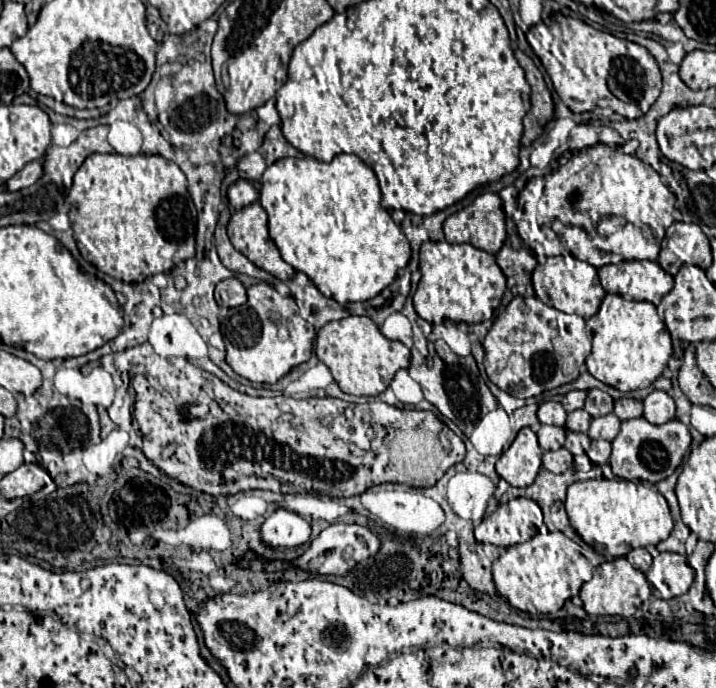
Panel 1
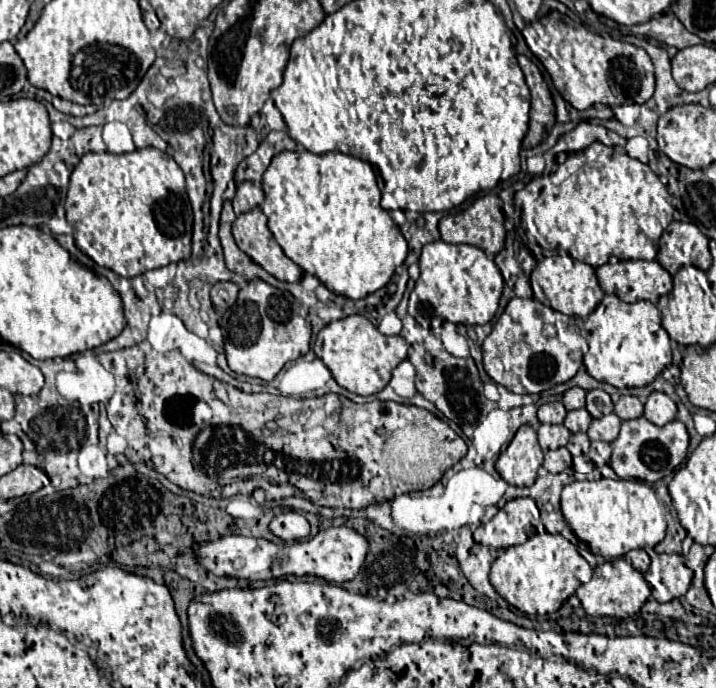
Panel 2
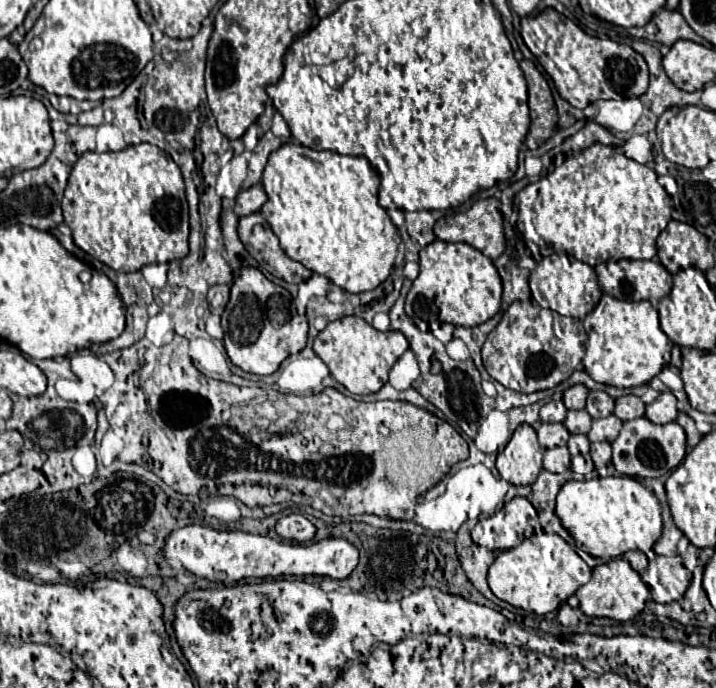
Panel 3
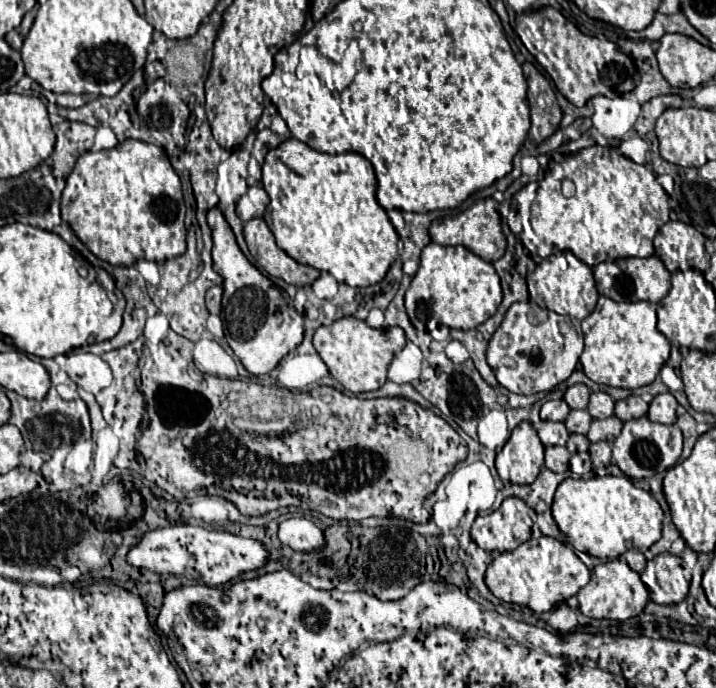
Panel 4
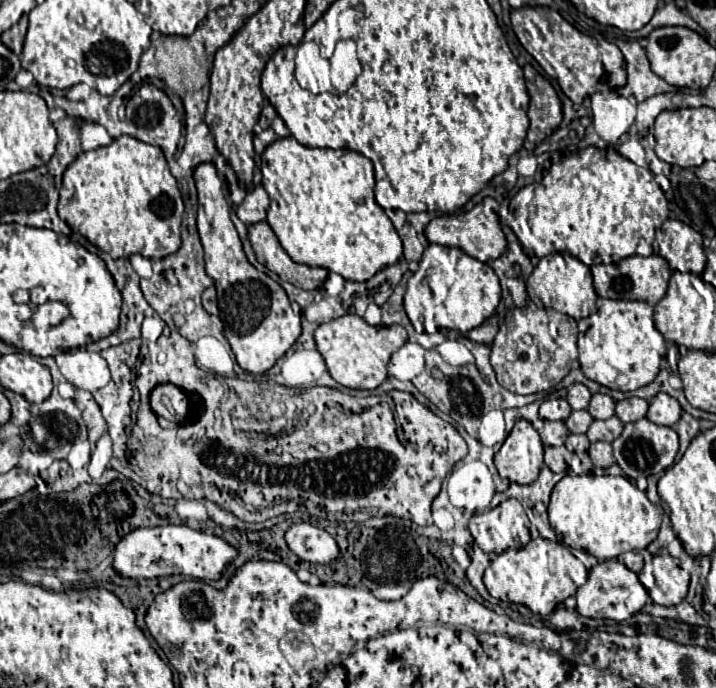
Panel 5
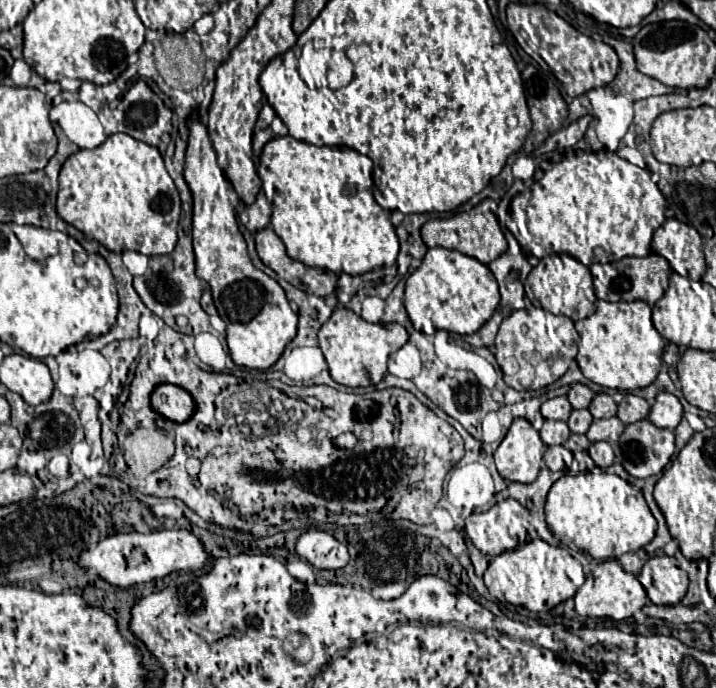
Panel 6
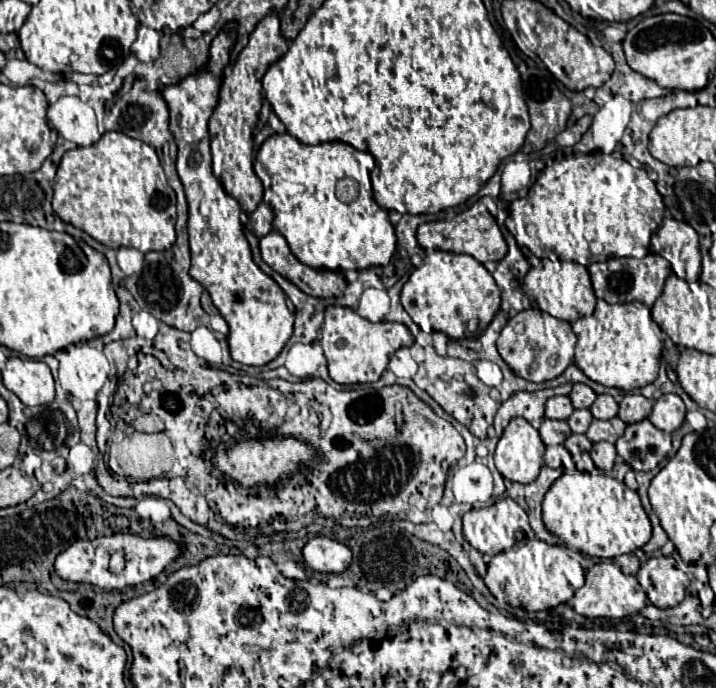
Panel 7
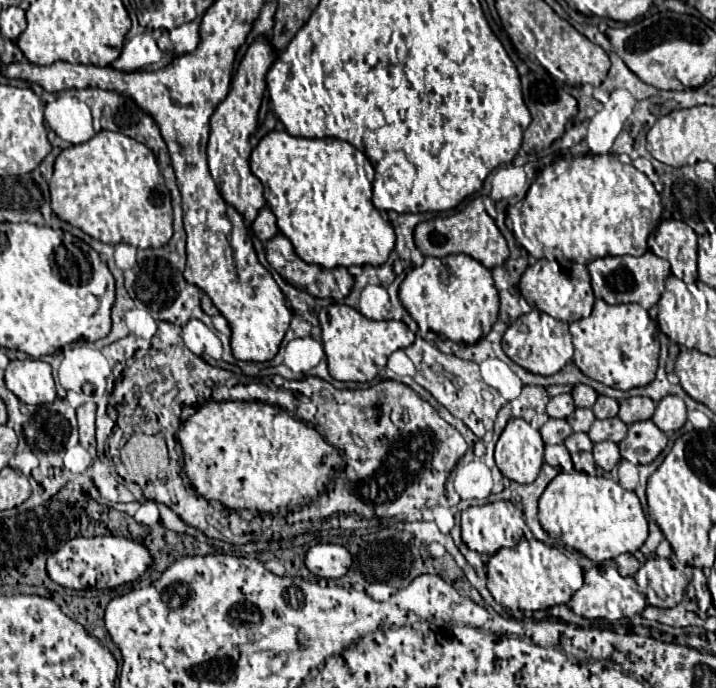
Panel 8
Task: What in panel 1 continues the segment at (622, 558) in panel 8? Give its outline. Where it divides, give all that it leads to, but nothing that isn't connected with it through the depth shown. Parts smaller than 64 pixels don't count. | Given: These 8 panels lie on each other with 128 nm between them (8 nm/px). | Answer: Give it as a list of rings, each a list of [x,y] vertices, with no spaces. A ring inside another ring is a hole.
[[[636,548],[626,558],[630,560],[630,564],[634,568],[638,568],[642,572],[646,572],[650,568],[650,564],[652,564],[652,556],[650,556],[650,552],[646,548]]]

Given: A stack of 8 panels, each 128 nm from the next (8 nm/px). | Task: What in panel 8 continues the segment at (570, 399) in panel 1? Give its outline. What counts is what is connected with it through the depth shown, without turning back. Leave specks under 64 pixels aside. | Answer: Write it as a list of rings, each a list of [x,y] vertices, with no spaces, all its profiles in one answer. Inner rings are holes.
[[[576,384],[574,390],[572,390],[572,398],[574,398],[574,404],[578,408],[592,408],[596,398],[598,398],[598,394],[596,394],[594,388],[590,388],[586,384]]]

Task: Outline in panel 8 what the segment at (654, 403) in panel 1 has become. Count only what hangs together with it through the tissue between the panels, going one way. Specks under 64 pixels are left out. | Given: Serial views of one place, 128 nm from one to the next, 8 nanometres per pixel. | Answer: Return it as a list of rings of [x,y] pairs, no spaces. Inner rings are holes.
[[[666,396],[658,402],[656,412],[652,416],[652,422],[662,432],[674,432],[680,430],[686,422],[686,404],[678,396]]]

